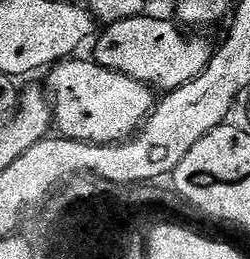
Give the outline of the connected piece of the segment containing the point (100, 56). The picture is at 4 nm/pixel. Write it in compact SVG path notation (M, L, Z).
M139 16L123 19L109 25L100 39L97 37L94 61L116 74L124 74L136 82L151 86L153 91L177 90L182 84L197 78L210 64L214 53L213 43L204 38L191 38L175 21L163 22L160 18Z

